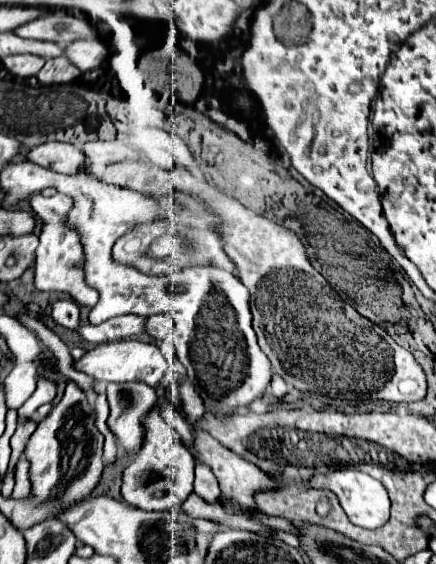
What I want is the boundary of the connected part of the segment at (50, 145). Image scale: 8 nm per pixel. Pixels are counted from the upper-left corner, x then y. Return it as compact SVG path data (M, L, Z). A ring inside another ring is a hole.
M47 141L43 145L33 147L27 153L27 161L53 169L57 173L77 173L83 163L83 153L73 143L61 141Z

